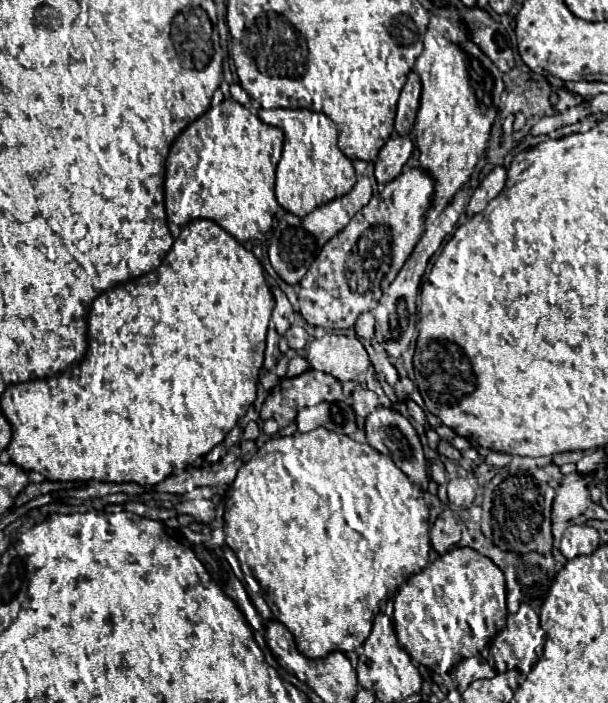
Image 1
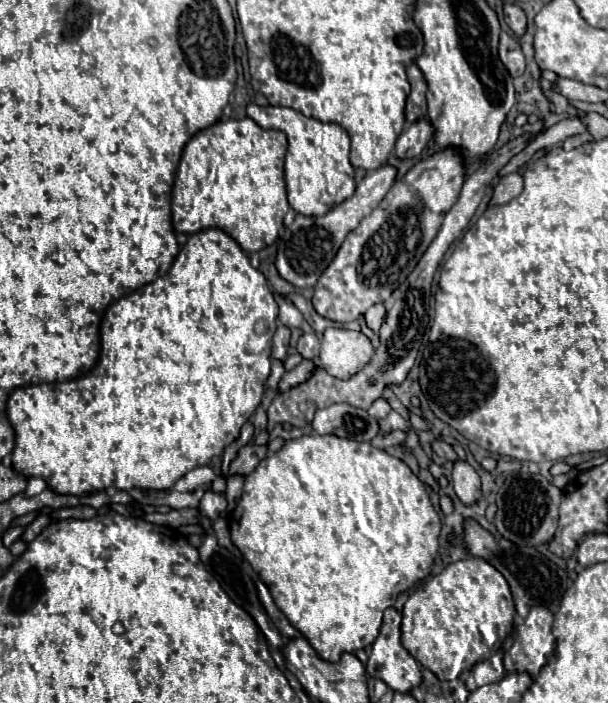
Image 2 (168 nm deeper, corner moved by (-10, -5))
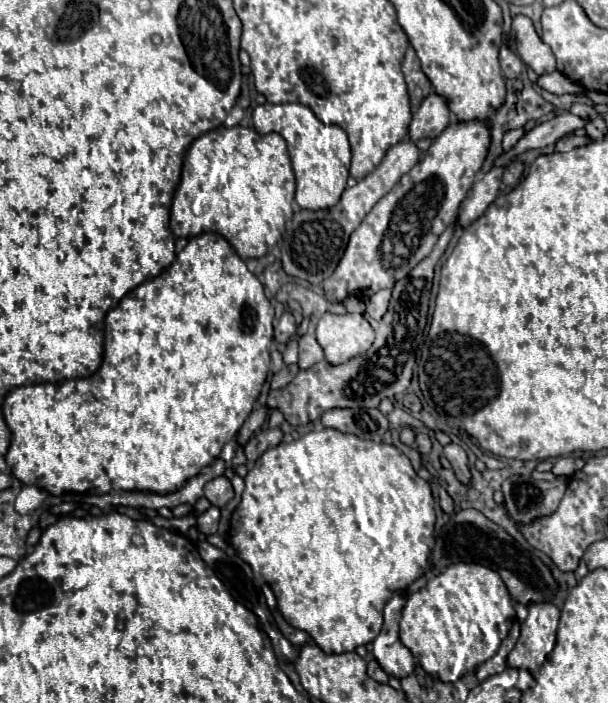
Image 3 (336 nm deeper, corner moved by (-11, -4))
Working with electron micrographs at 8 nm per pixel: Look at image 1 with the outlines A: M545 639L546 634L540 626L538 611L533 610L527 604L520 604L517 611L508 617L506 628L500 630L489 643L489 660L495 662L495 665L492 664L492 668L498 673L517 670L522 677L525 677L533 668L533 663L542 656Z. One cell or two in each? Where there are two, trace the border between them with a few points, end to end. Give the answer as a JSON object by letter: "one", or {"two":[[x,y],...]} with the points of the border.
{"A":"one"}

